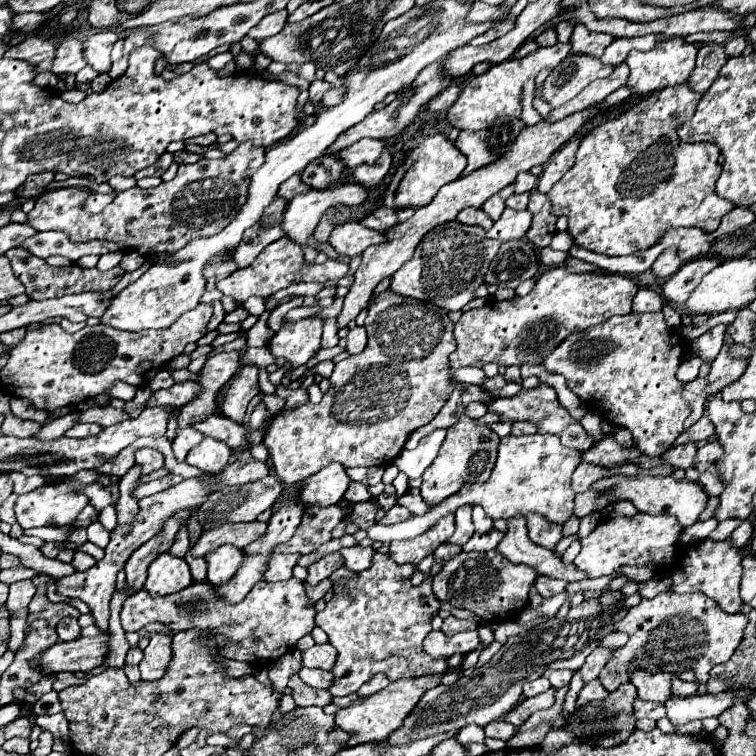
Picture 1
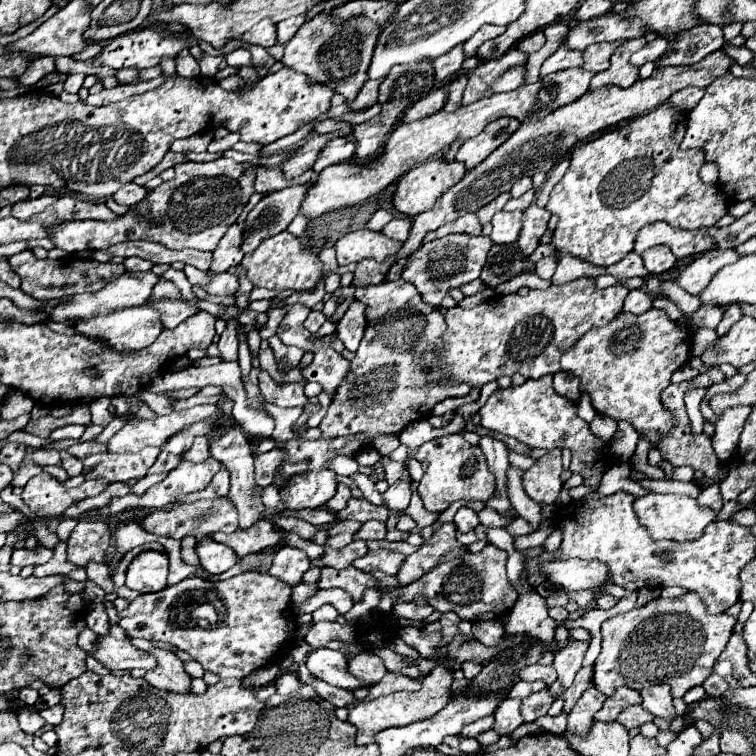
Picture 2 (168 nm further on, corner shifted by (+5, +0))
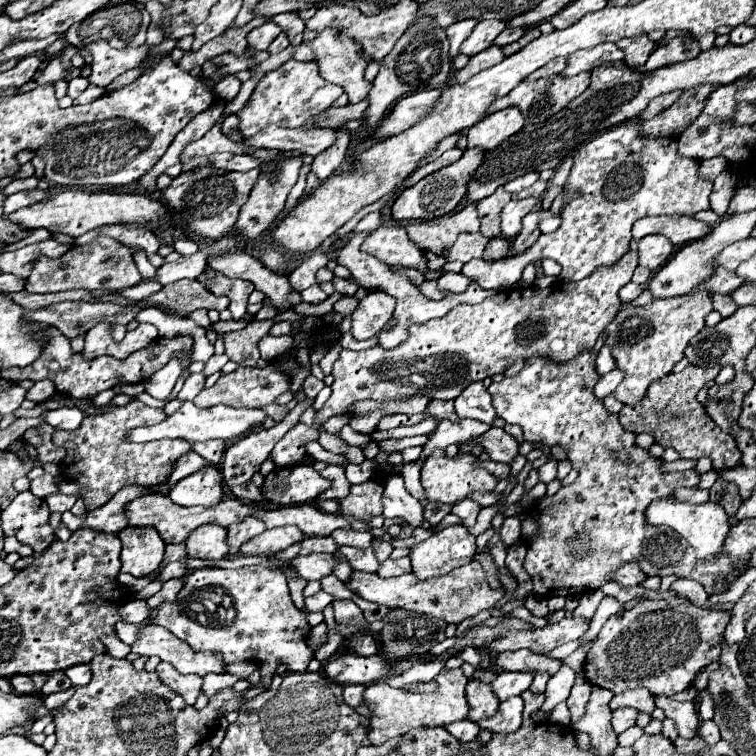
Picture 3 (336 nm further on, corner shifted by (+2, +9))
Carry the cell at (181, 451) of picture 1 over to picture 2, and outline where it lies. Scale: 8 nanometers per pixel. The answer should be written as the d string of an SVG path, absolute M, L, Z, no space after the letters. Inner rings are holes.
M196 437L194 445L184 453L184 459L204 461L206 457L208 457L208 441L206 441L206 437Z

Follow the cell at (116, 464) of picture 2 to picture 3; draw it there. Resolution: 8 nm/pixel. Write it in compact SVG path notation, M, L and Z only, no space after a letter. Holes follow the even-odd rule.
M135 400L129 406L113 408L103 414L85 416L77 430L55 430L53 444L65 448L65 458L61 460L61 474L69 482L77 482L83 488L83 500L87 512L107 504L121 488L141 486L147 492L161 492L167 496L167 480L173 472L175 462L191 452L191 442L187 440L161 440L149 444L133 444L127 440L131 428L159 423L166 418L162 409L149 408Z

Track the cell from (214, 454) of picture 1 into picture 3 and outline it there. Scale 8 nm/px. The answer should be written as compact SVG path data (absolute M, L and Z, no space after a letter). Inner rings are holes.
M203 468L175 484L169 498L179 506L215 506L223 500L223 476L217 468Z

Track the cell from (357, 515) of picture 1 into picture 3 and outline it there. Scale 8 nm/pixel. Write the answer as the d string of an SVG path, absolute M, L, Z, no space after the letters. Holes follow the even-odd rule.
M323 536L323 538L305 538L305 540L301 542L299 556L301 556L301 554L311 554L311 552L335 554L335 552L337 552L337 546L335 546L335 542L333 542L331 536Z

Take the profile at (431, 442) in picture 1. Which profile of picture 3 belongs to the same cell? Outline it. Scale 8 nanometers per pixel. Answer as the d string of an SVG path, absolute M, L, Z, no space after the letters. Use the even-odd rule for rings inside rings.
M390 475L385 482L383 492L383 516L385 518L401 518L411 528L419 528L423 518L423 506L417 498L413 498L405 490L404 481L400 475Z

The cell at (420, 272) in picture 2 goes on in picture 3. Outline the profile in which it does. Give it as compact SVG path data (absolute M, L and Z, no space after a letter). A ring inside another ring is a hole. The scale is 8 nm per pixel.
M461 234L457 238L457 244L451 248L447 260L469 262L473 258L481 258L485 244L487 244L487 238L481 234Z

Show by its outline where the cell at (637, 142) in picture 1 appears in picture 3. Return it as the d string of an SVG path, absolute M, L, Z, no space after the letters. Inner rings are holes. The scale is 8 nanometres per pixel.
M633 118L627 120L595 140L587 142L577 150L573 156L573 168L569 174L569 184L565 190L581 190L583 196L571 200L563 208L563 222L553 234L543 234L531 248L525 252L503 258L497 262L487 260L471 260L463 264L461 274L475 280L481 288L509 288L515 286L521 278L521 272L531 262L541 262L545 258L557 260L561 264L561 280L563 282L579 282L587 276L591 276L601 266L613 266L627 250L631 242L631 226L635 220L643 216L661 216L661 214L681 214L681 216L693 216L699 210L709 208L709 194L713 190L713 184L707 180L701 180L697 176L699 162L693 158L683 158L677 152L677 138L643 138L639 134L641 120Z

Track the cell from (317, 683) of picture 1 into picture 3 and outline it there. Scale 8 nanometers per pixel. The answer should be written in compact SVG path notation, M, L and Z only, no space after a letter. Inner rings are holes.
M349 684L349 686L345 686L345 692L343 692L343 696L345 696L345 702L349 704L349 706L367 706L365 704L365 698L363 698L363 692L365 692L365 686L361 686L361 684Z

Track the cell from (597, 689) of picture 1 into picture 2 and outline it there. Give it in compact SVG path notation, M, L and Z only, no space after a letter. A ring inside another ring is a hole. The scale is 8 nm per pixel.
M590 687L584 691L584 695L576 701L574 709L568 715L568 733L586 735L590 731L590 725L594 721L594 713L602 709L602 703L606 701L606 695L600 693L596 687Z

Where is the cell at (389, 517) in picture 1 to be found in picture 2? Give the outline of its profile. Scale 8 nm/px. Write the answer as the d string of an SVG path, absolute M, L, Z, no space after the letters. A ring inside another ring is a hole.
M370 519L368 523L362 525L362 531L354 539L364 539L364 541L368 541L368 539L384 539L386 533L388 533L388 529L386 529L384 521Z

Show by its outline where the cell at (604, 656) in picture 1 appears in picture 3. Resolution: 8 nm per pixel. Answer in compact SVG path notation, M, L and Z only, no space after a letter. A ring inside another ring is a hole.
M579 672L577 680L575 680L575 686L571 690L571 696L567 698L567 706L571 710L571 724L575 724L585 714L589 694L591 694L591 684L585 680L585 674Z

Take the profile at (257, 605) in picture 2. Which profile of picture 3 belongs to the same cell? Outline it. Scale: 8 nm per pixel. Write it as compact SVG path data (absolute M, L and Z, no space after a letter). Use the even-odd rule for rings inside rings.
M245 566L239 570L193 570L185 576L177 602L161 604L155 616L155 624L167 628L179 640L185 640L195 652L221 652L227 664L237 660L257 660L261 664L267 664L267 688L279 666L285 664L289 672L303 674L313 660L313 650L307 644L307 636L311 632L311 626L307 622L307 610L299 610L293 604L285 574L279 570L267 570L261 566Z

